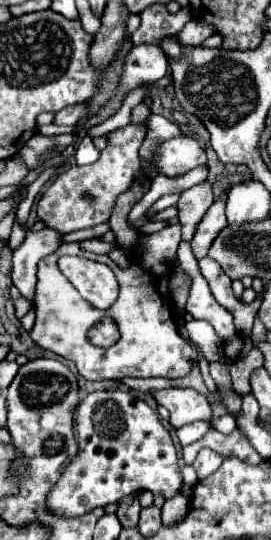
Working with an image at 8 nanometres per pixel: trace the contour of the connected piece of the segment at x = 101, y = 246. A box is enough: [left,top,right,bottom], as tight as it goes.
[79,239,120,255]

